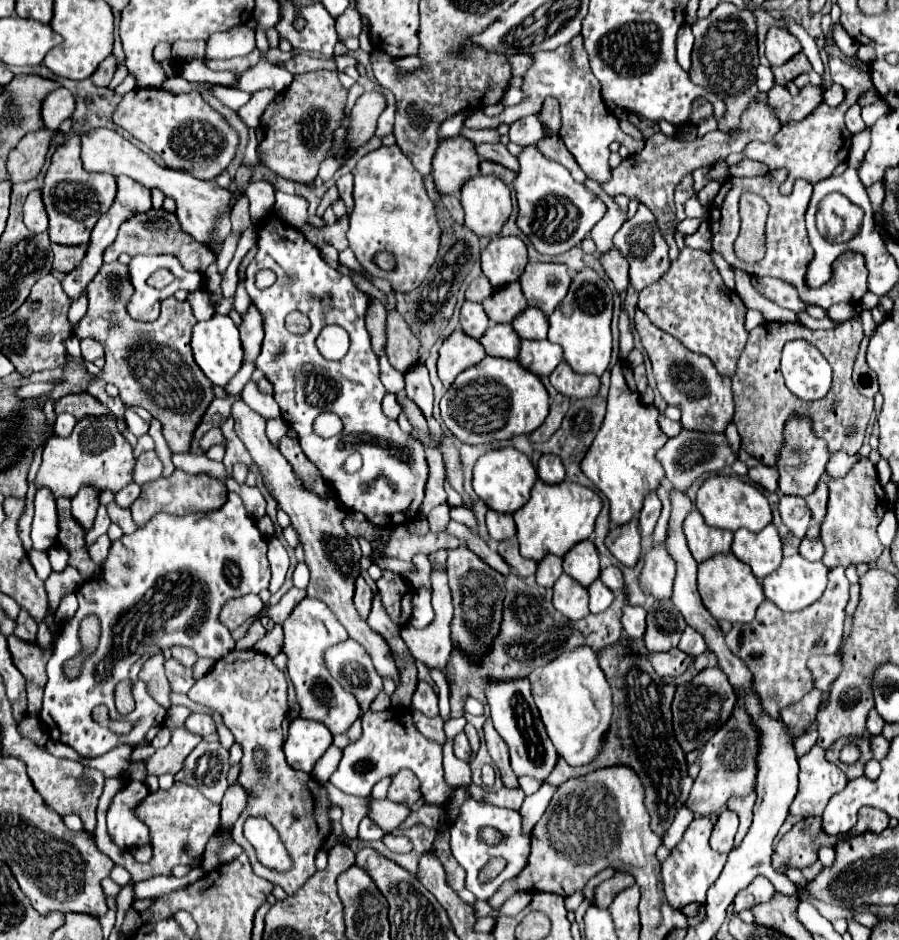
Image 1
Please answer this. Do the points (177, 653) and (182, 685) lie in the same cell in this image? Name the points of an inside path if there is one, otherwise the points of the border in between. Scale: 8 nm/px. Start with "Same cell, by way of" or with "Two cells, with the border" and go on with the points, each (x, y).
Two cells, with the border (172, 658), (174, 658), (174, 660), (177, 660), (180, 664), (187, 666), (188, 668), (193, 668)

